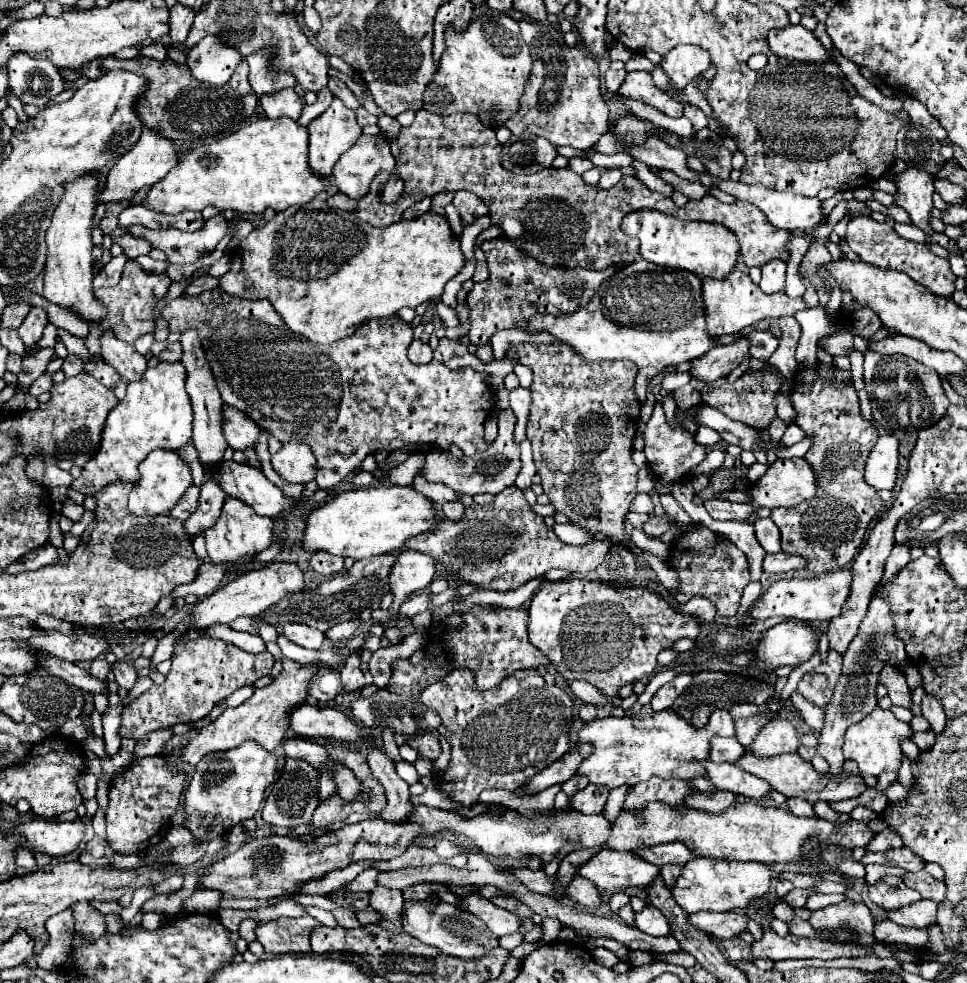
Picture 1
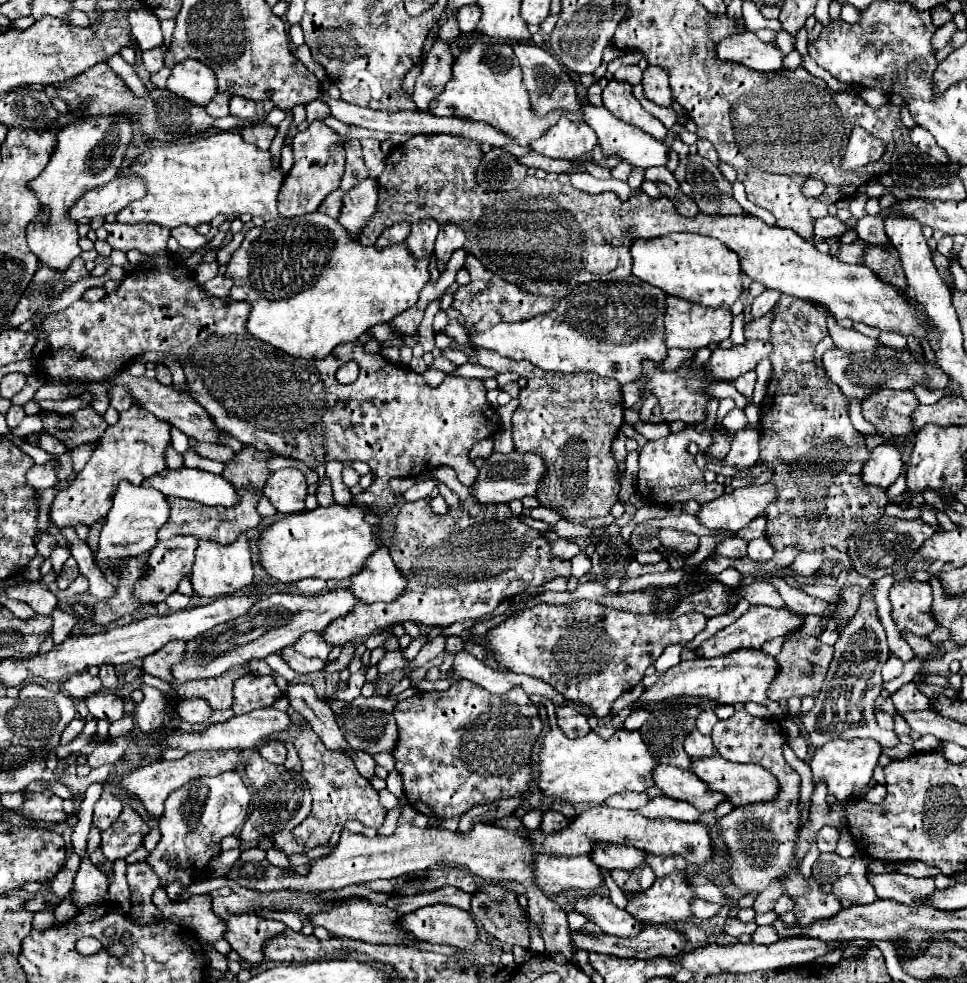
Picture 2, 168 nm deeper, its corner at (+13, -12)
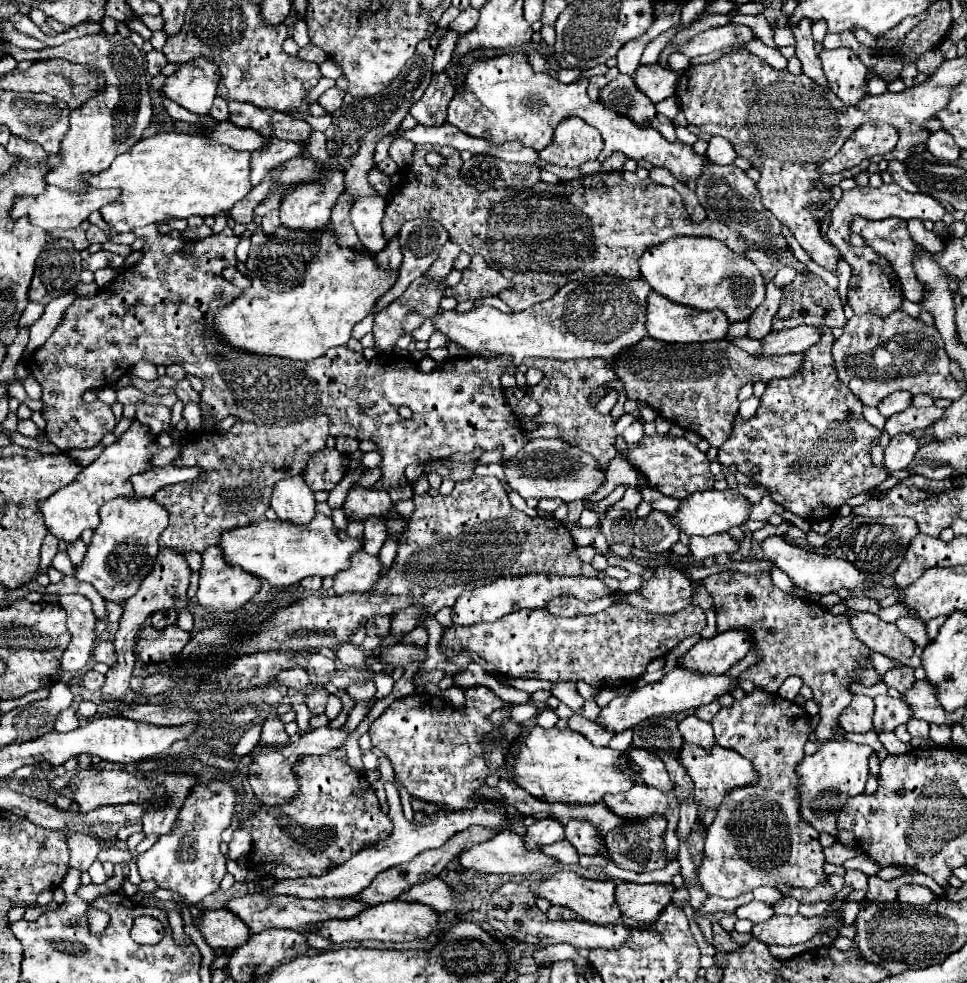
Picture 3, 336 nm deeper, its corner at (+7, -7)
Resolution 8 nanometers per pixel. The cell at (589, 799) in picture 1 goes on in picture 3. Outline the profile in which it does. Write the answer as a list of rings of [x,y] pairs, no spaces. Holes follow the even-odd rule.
[[[554,817],[536,821],[534,825],[528,827],[528,831],[524,835],[524,843],[526,843],[528,849],[536,849],[540,845],[556,843],[556,841],[562,841],[562,839],[564,839],[564,825]]]

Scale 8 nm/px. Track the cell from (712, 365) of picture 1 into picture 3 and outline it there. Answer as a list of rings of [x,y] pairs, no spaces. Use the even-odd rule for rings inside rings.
[[[794,327],[794,329],[782,329],[778,333],[768,333],[760,339],[762,351],[756,353],[756,357],[774,357],[774,355],[788,355],[788,353],[802,353],[810,345],[814,345],[820,339],[820,331],[816,327]]]

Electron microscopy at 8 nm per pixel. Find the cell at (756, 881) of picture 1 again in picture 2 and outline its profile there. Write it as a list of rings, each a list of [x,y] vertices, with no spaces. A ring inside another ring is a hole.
[[[672,872],[664,878],[656,878],[656,882],[644,890],[644,892],[626,892],[626,910],[638,920],[646,924],[666,924],[670,922],[682,922],[692,916],[690,912],[690,902],[694,900],[688,882],[686,882],[686,872]]]

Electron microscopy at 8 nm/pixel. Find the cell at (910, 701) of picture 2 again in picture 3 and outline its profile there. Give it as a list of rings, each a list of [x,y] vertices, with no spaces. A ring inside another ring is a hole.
[[[902,667],[902,669],[892,669],[884,675],[884,681],[888,687],[898,689],[900,693],[906,693],[906,689],[914,687],[914,669],[912,667]]]

